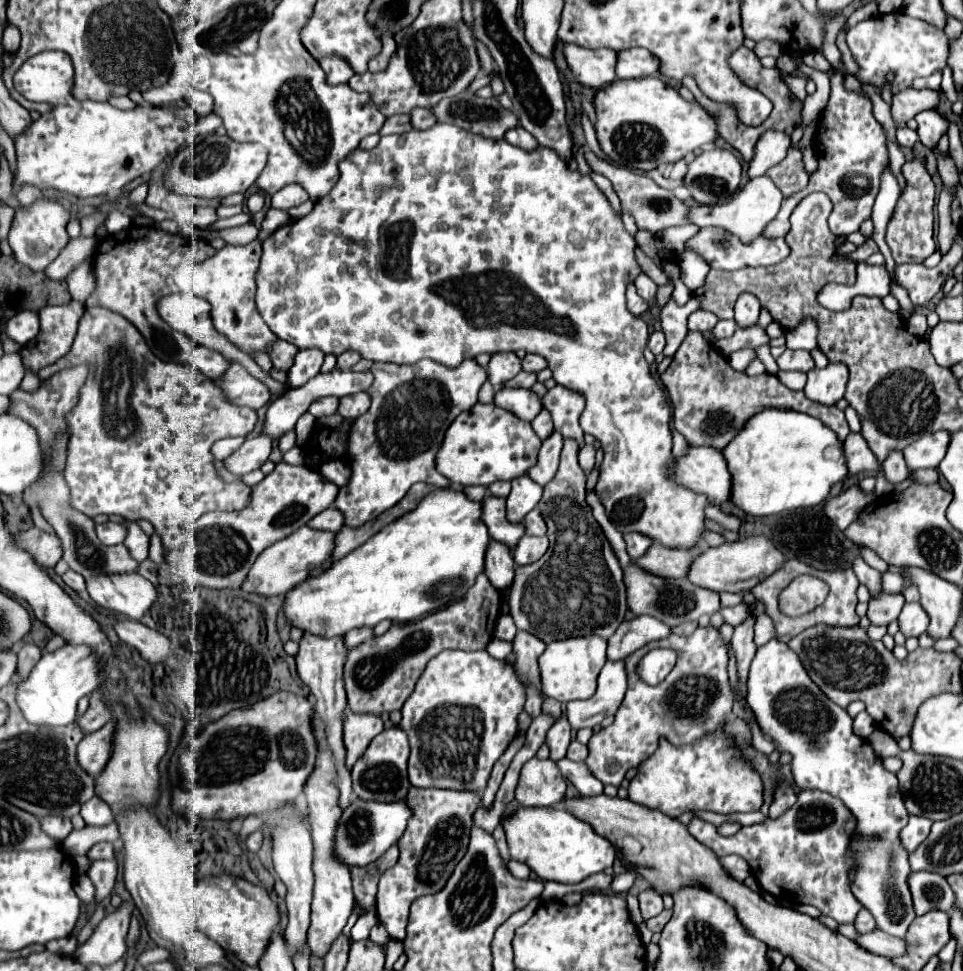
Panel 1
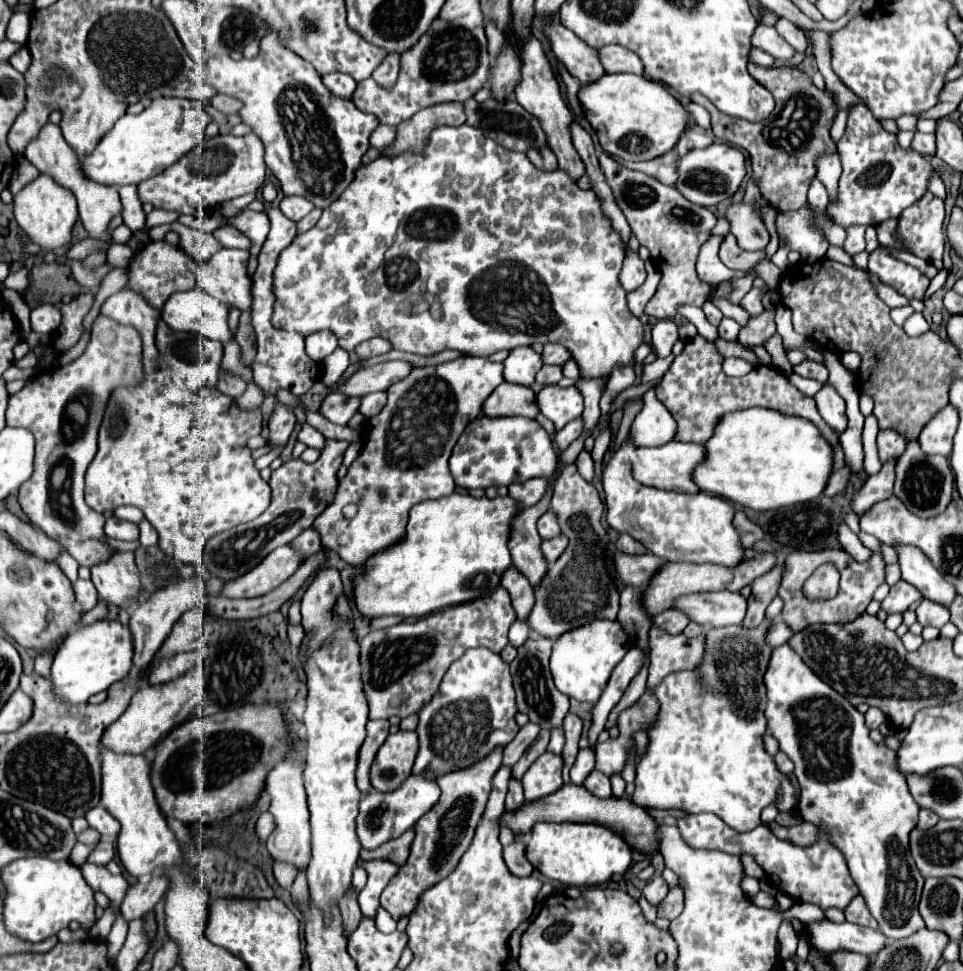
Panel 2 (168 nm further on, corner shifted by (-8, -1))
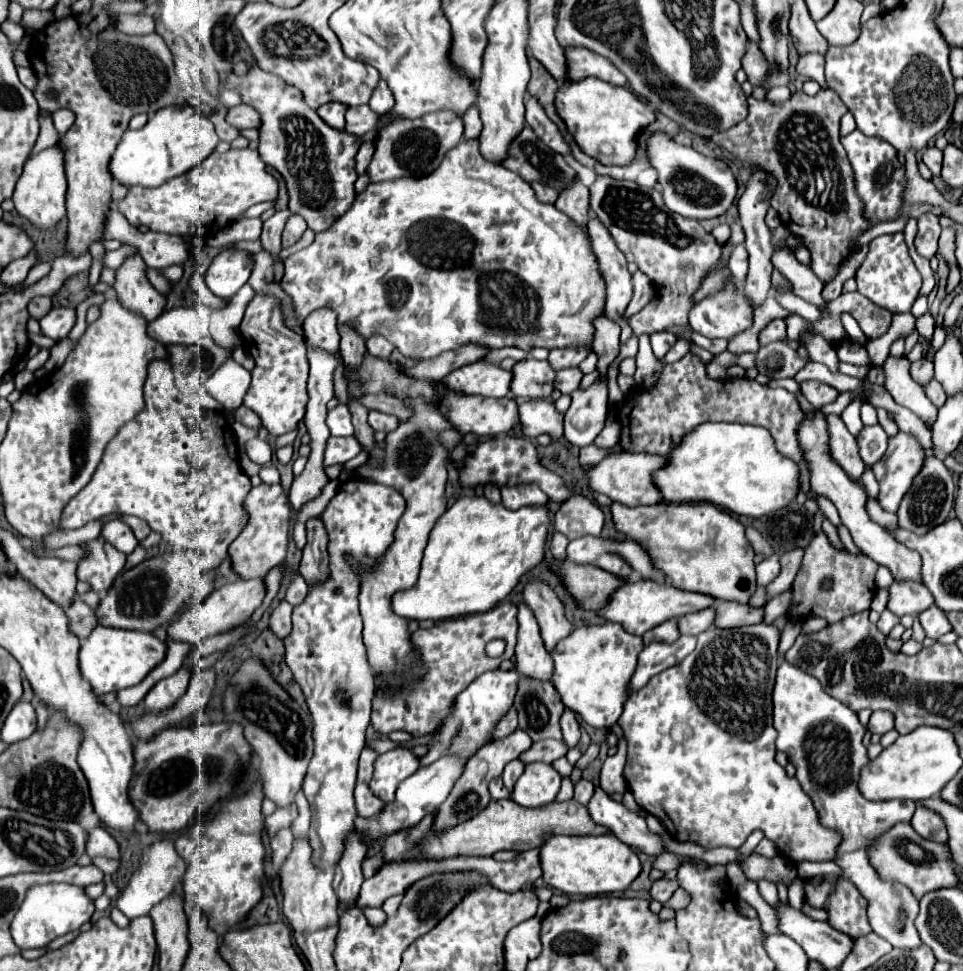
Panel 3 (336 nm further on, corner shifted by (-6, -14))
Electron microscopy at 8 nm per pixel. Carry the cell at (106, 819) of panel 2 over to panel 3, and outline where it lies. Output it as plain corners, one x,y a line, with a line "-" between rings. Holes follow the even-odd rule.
93,826
87,830
87,854
89,856
119,858
119,844
105,828

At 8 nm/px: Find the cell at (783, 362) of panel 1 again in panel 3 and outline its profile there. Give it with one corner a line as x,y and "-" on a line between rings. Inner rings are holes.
807,380
807,382
801,382
801,392
803,396
815,406
815,408
821,408
823,404
827,402
833,402
837,398
837,390
829,384
823,384
823,382
817,382
817,380

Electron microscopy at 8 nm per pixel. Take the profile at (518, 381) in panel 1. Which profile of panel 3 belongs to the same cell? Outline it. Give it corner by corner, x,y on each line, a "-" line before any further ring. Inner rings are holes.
569,368
569,370
559,370
555,376
555,388
561,390
561,394
571,394
579,388
583,374
579,372
579,368

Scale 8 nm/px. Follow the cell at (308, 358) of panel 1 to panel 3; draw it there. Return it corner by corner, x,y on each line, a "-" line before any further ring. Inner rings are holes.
323,308
307,316
307,322
303,322
303,336
307,344
311,344
313,348
321,348
331,356
337,356
341,336
339,336
333,312

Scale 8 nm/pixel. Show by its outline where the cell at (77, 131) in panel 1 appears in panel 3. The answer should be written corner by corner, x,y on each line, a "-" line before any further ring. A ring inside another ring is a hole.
167,106
163,110
157,110
153,118
141,128
141,130
127,130
117,144
111,162
109,162
109,172
111,176
131,188
131,186
141,186
141,188
155,188
165,184
167,180
195,168
203,158
207,158
219,138
215,134
215,128
211,120
201,114
193,106

